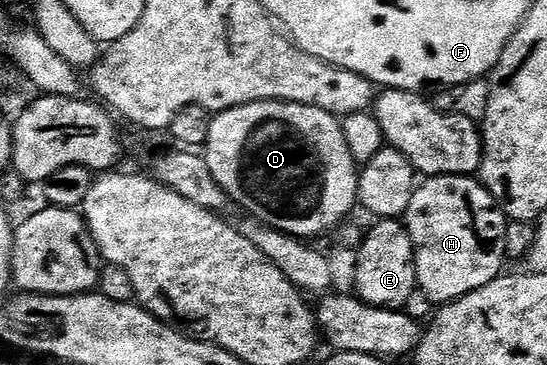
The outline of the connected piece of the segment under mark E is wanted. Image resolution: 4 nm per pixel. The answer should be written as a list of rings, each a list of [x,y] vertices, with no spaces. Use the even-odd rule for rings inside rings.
[[[382,219],[371,233],[367,232],[357,246],[358,266],[354,269],[357,296],[378,309],[401,310],[418,289],[418,267],[414,243],[405,224],[398,219]]]

